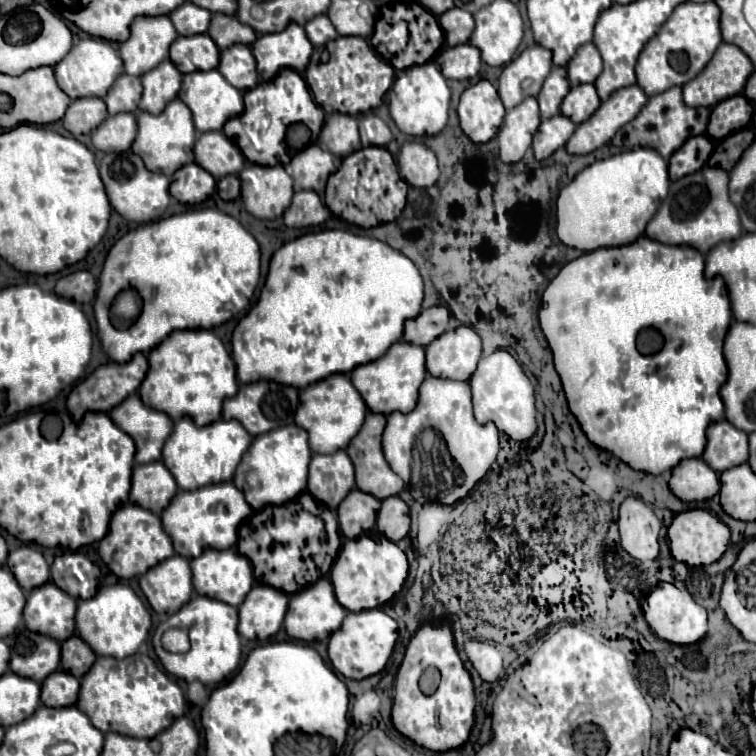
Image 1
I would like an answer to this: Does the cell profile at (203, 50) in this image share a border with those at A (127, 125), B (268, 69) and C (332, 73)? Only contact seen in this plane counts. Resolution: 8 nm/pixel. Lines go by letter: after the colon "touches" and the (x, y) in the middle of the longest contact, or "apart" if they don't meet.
A: apart
B: apart
C: apart

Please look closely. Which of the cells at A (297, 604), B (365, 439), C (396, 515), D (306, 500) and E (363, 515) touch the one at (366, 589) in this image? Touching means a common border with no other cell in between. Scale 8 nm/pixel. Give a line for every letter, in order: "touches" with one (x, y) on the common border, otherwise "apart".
A: touches (335, 595)
B: apart
C: touches (386, 536)
D: touches (337, 557)
E: touches (359, 536)

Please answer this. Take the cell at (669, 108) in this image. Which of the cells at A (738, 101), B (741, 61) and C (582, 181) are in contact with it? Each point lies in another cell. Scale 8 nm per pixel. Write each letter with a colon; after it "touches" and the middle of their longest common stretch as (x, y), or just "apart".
A: touches (708, 120)
B: touches (691, 106)
C: touches (651, 147)

